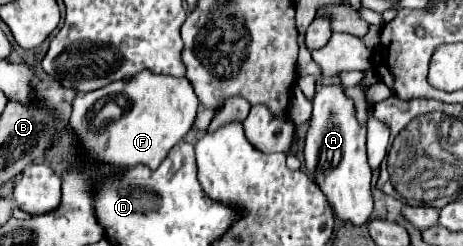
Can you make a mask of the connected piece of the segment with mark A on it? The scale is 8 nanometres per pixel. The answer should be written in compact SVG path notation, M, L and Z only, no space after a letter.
M325 85L313 99L313 115L305 135L305 167L315 173L315 183L325 193L333 213L353 225L367 223L373 211L371 167L365 149L367 129L355 117L355 103L339 85Z

